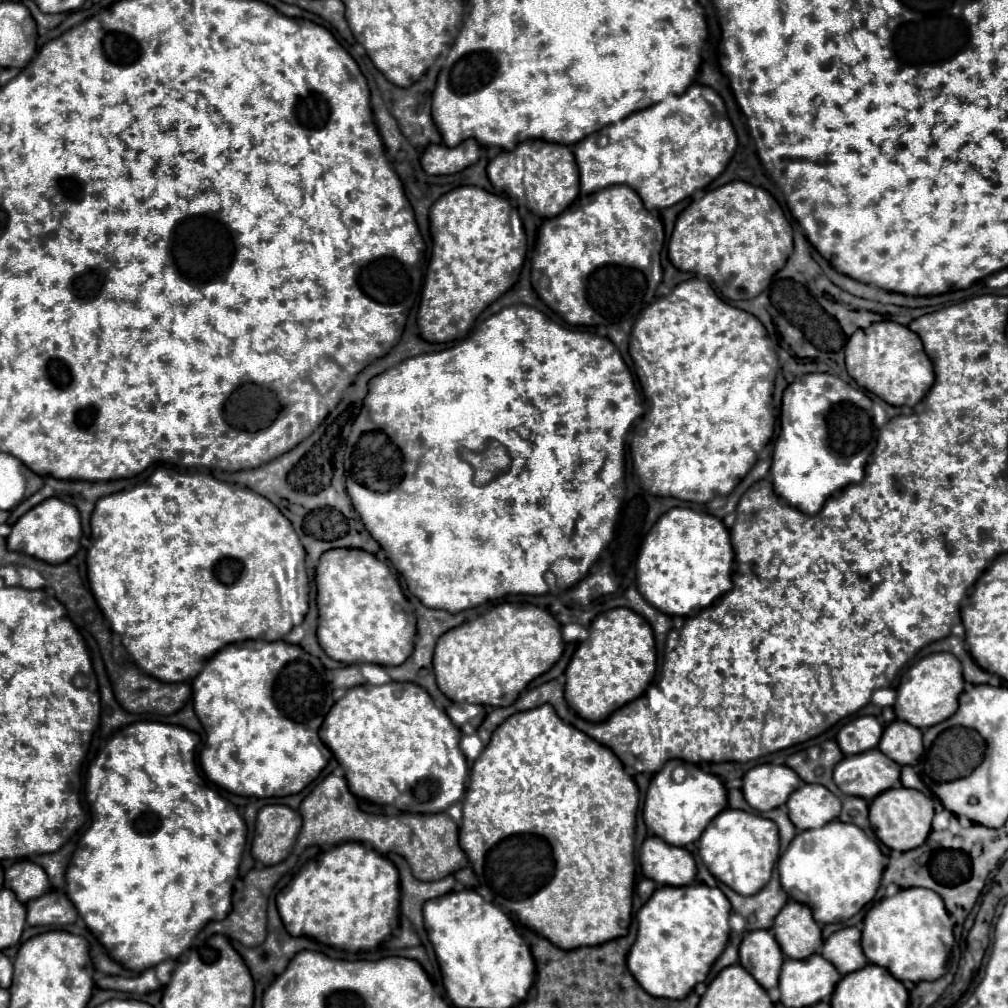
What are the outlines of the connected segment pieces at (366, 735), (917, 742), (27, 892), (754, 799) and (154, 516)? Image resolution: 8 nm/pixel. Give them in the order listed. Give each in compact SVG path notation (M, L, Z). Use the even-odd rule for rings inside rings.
M391 681L385 685L359 685L349 689L327 713L319 737L337 757L345 771L349 791L355 797L377 805L393 805L409 813L441 813L461 801L465 793L469 767L461 749L461 729L443 709L435 707L429 693L415 683Z
M893 721L885 727L879 741L879 751L899 765L915 765L923 753L921 731L905 721Z
M17 861L5 871L5 887L15 891L21 903L27 903L49 889L49 879L39 865L31 861Z
M763 763L753 767L743 777L745 801L757 811L771 811L781 807L791 791L801 785L799 775L785 765Z
M167 467L158 468L145 482L119 491L107 497L101 497L95 505L91 515L91 537L93 545L87 553L87 567L89 567L89 585L95 595L99 609L111 621L111 629L121 635L121 643L127 653L135 659L137 667L151 677L165 681L165 683L179 683L195 677L203 663L217 653L227 643L247 641L247 639L265 639L265 641L279 641L283 639L293 627L301 625L309 611L309 577L305 571L305 549L291 525L291 521L263 495L241 489L237 485L225 483L215 479L213 475L203 475L198 471L175 471Z

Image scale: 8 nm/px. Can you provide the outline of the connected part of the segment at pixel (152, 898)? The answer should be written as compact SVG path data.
M137 721L131 723L105 745L103 751L89 767L87 777L87 801L93 811L93 823L87 829L87 833L81 837L71 863L67 867L67 897L91 929L91 933L99 939L99 943L107 949L107 953L119 961L123 967L133 971L143 971L149 967L155 967L157 963L165 959L177 959L195 939L195 935L213 919L225 919L232 909L233 883L237 879L237 869L241 861L241 853L245 847L245 823L239 817L237 809L231 801L221 797L215 789L203 781L197 761L195 761L195 749L199 745L199 735L191 729L179 727L179 725L167 725L167 723L153 723L153 721Z

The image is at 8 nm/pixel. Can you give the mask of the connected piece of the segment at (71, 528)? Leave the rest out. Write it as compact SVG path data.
M57 497L45 499L39 505L35 505L33 509L29 509L11 529L11 535L7 537L7 547L11 551L21 551L27 553L35 559L41 559L45 563L65 563L69 557L73 557L79 549L79 535L81 535L81 519L79 519L79 511L69 505L63 503Z

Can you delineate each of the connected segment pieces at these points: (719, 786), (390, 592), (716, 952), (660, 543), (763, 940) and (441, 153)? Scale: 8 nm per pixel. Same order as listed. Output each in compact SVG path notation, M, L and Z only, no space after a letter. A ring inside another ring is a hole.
M673 759L673 761L667 761L665 767L651 779L651 785L643 803L643 821L647 829L657 837L661 837L663 841L677 847L685 847L697 841L703 829L707 827L707 823L725 807L727 807L727 791L717 775L705 773L697 765L689 765ZM677 765L683 765L687 769L687 779L683 783L675 783L671 779L671 771Z
M331 549L317 565L319 645L341 663L401 665L413 653L415 615L391 569L375 555L359 549Z
M693 883L685 887L671 887L671 885L657 887L655 893L649 897L649 901L637 913L639 933L627 955L627 967L635 977L635 981L653 997L685 999L697 983L707 979L711 965L723 953L731 933L729 913L731 905L717 887L709 887L705 883Z
M687 507L667 511L647 533L637 559L637 587L641 595L667 615L691 617L731 591L731 565L735 553L729 529L721 519Z
M767 929L745 933L739 945L739 963L755 977L763 989L771 989L779 981L783 951L775 943L775 935Z
M465 139L459 147L431 143L421 155L421 167L427 175L453 175L477 163L481 147L475 139Z

